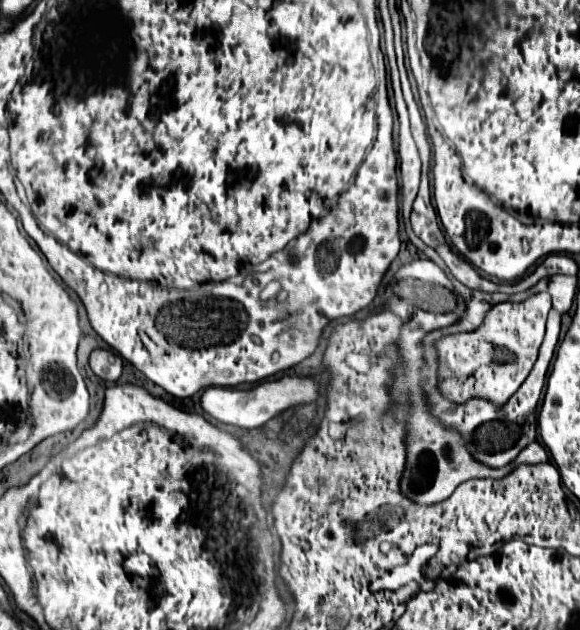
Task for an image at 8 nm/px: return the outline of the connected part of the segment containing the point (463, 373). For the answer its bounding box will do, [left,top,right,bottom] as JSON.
[434,293,552,407]

